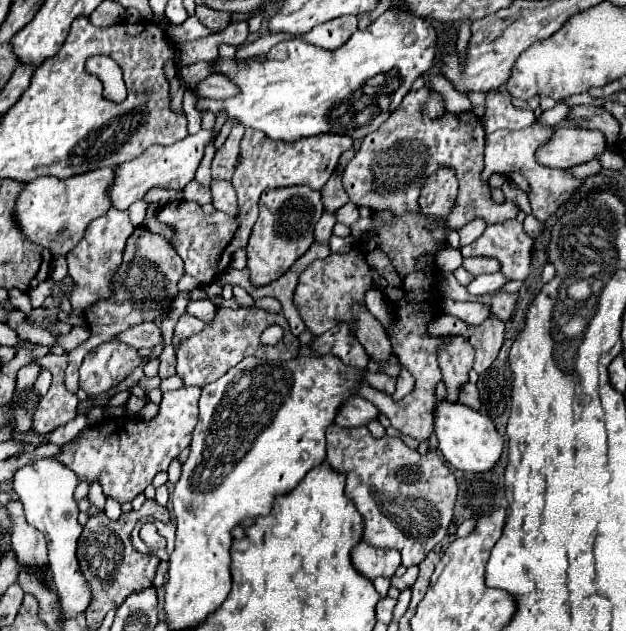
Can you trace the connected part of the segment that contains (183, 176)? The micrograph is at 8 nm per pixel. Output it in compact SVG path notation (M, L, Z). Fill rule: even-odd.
M200 130L194 136L186 136L180 142L162 146L154 144L146 154L140 154L138 158L124 162L116 168L116 182L112 186L112 206L118 210L126 210L132 202L140 200L152 186L164 186L164 188L184 188L192 178L196 168L200 166L204 158L204 148L216 140L214 130Z

